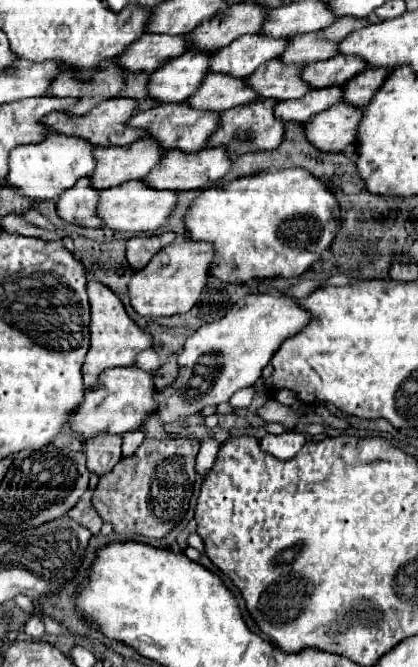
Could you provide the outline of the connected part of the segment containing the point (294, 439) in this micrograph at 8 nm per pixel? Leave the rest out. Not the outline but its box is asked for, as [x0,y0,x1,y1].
[260,432,306,460]

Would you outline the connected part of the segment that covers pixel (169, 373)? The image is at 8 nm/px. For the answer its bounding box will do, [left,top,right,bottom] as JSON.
[154,356,178,390]

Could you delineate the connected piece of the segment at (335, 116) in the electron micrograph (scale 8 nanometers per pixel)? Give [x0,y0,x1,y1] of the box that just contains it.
[306,102,360,152]

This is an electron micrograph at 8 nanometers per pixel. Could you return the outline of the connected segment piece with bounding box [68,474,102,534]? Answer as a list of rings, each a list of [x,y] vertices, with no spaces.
[[[92,474],[88,490],[82,494],[82,498],[76,502],[76,506],[68,512],[68,516],[72,520],[86,526],[92,534],[98,534],[102,528],[102,518],[98,516],[98,512],[94,512],[94,506],[92,506],[92,494],[96,490],[96,484],[98,484],[98,480],[94,480],[94,474]]]

